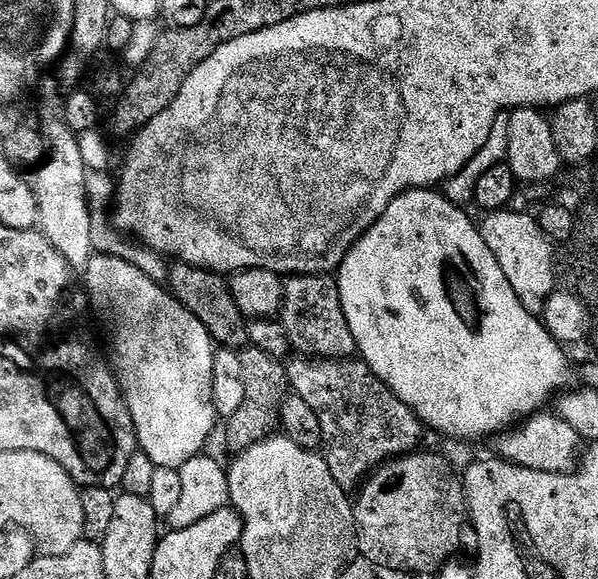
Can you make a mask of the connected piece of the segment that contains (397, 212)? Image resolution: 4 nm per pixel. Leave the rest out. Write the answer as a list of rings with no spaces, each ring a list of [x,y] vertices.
[[[428,188],[399,194],[391,201],[389,208],[385,208],[381,217],[356,240],[355,247],[347,253],[337,271],[341,308],[345,308],[345,320],[349,320],[349,332],[353,332],[358,357],[418,416],[428,431],[436,430],[447,438],[460,438],[463,442],[475,442],[478,438],[491,440],[496,434],[522,423],[528,416],[540,413],[551,397],[552,401],[560,392],[566,391],[572,385],[571,362],[563,351],[566,349],[547,331],[542,321],[530,314],[525,304],[521,304],[517,292],[513,292],[509,280],[505,280],[505,272],[501,272],[497,256],[489,252],[489,244],[485,244],[479,226],[471,223],[465,211],[458,210],[439,192],[438,189]]]

